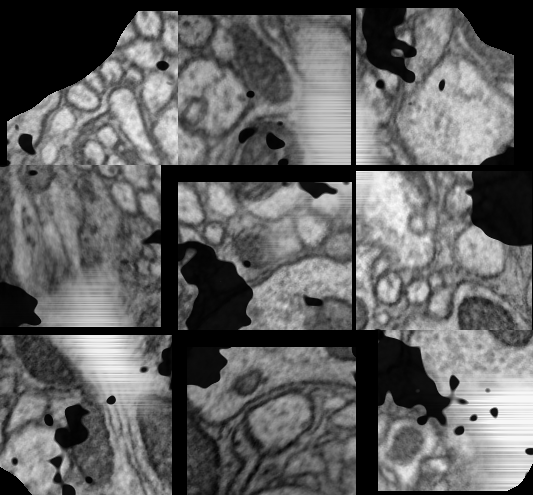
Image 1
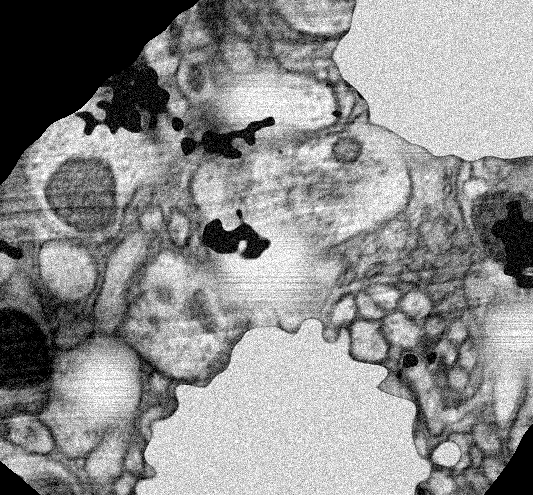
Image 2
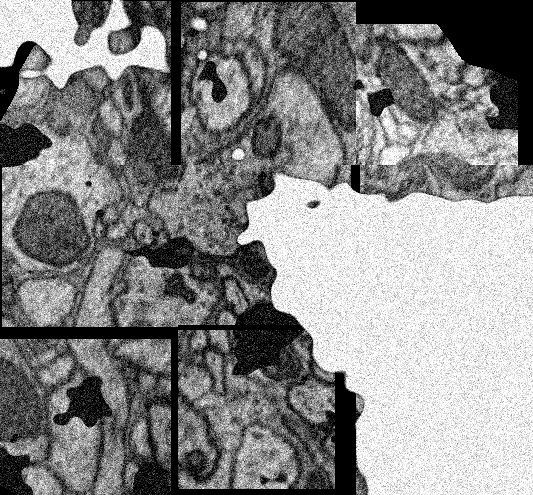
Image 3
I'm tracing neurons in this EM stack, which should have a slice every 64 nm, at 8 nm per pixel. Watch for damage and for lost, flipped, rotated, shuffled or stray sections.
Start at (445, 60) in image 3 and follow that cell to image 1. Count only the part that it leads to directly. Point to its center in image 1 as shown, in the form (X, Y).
(30, 405)

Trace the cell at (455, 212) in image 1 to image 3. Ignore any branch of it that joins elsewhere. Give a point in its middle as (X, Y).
(61, 369)

